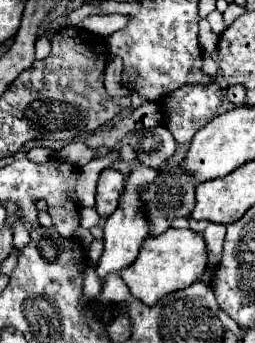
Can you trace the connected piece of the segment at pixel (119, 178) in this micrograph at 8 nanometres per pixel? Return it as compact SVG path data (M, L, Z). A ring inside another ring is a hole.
M112 167L104 169L100 173L96 189L96 211L100 213L100 217L106 219L114 213L122 191L124 191L124 175Z

